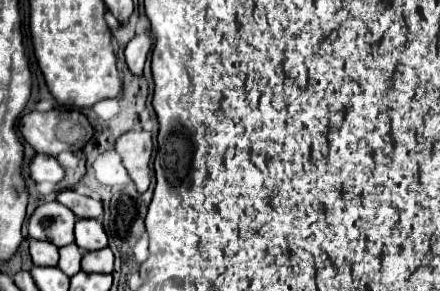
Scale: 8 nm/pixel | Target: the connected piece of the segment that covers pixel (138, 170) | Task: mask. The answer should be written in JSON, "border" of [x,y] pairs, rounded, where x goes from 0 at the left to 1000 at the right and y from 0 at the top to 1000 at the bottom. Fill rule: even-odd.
{"border":[[[330,447],[284,454],[266,481],[261,509],[280,550],[280,570],[289,577],[293,605],[302,612],[311,653],[330,660],[339,646],[339,619],[343,619],[343,584],[339,584],[339,550],[343,550],[343,522],[348,522],[343,454],[330,454]]]}

